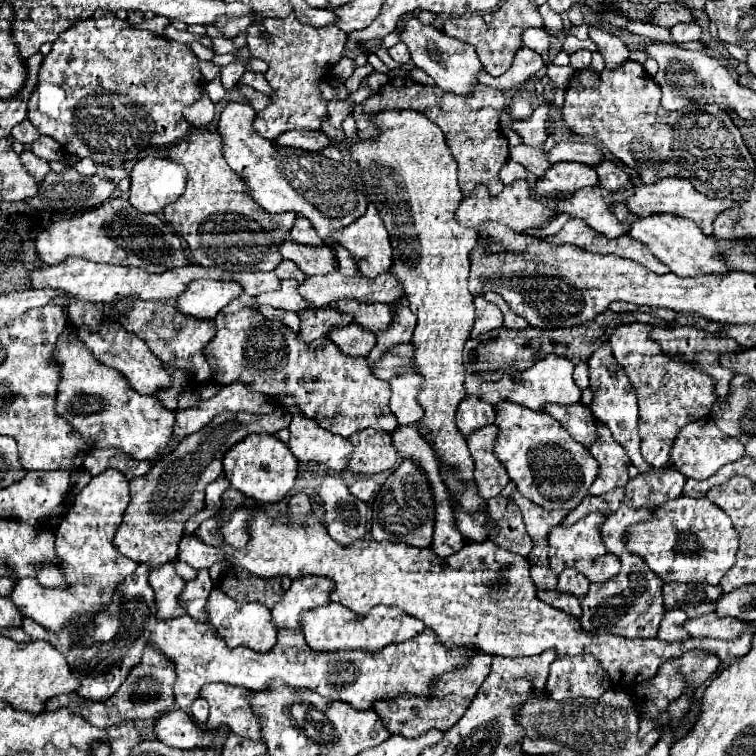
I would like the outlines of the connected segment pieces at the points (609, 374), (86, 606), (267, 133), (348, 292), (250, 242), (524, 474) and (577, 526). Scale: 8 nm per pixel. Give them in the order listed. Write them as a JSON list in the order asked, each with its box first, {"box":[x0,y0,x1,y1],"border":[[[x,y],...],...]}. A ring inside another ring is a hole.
[{"box":[588,343,650,473],"border":[[[604,343],[600,345],[592,357],[588,359],[588,367],[590,367],[590,387],[594,391],[594,403],[590,405],[592,413],[596,415],[596,419],[606,425],[614,439],[626,449],[632,465],[640,471],[640,473],[646,473],[650,471],[650,467],[646,467],[646,461],[642,459],[640,455],[640,437],[638,437],[638,405],[636,405],[636,393],[630,385],[630,379],[626,377],[626,373],[622,371],[622,367],[618,367],[612,351],[610,351],[610,345]]]},{"box":[10,469,138,633],"border":[[[106,469],[104,473],[92,477],[92,481],[76,497],[72,509],[56,527],[56,551],[66,567],[64,579],[70,589],[46,589],[36,578],[31,577],[18,581],[10,597],[24,617],[34,619],[50,633],[60,633],[82,615],[98,615],[110,605],[116,585],[138,567],[138,563],[126,559],[126,555],[118,555],[118,549],[112,543],[114,531],[118,523],[122,523],[128,501],[128,479],[120,471]]]},{"box":[246,13,346,139],"border":[[[290,13],[284,19],[262,19],[262,23],[252,23],[252,27],[246,33],[248,33],[250,55],[268,63],[268,71],[264,73],[264,77],[272,87],[272,95],[268,95],[270,101],[268,107],[258,111],[254,119],[254,129],[258,131],[258,135],[266,139],[274,139],[290,129],[322,129],[322,121],[328,119],[328,109],[326,109],[328,101],[322,97],[320,83],[330,79],[334,65],[340,61],[346,45],[346,33],[338,31],[336,25],[320,27],[320,29],[312,25],[304,25],[296,19],[294,13]]]},{"box":[298,273,404,309],"border":[[[332,273],[332,275],[316,275],[316,277],[308,277],[306,283],[302,283],[298,287],[298,293],[308,301],[310,307],[314,309],[322,309],[328,307],[332,303],[336,303],[338,299],[356,299],[360,303],[394,303],[398,297],[404,295],[402,287],[398,285],[396,277],[392,273],[386,275],[378,275],[378,279],[366,279],[366,277],[344,277],[342,273]]]},{"box":[164,129,296,271],"border":[[[194,129],[184,141],[170,149],[170,159],[188,171],[184,195],[164,209],[164,219],[182,235],[194,255],[194,261],[204,267],[220,267],[226,271],[274,271],[280,263],[278,243],[288,237],[296,213],[268,213],[250,199],[246,183],[230,171],[222,155],[218,133]]]},{"box":[494,401,598,511],"border":[[[502,401],[496,407],[496,425],[500,427],[500,435],[494,443],[494,453],[506,467],[518,491],[548,511],[574,509],[580,503],[578,487],[590,489],[598,477],[598,461],[594,461],[590,451],[574,441],[554,417],[530,411],[516,403]]]},{"box":[548,513,620,583],"border":[[[590,513],[584,519],[580,519],[578,523],[574,523],[572,527],[554,527],[548,533],[548,547],[550,547],[550,567],[560,573],[566,567],[574,567],[576,571],[580,571],[590,583],[604,583],[610,577],[614,577],[620,571],[620,561],[614,553],[610,553],[606,549],[606,545],[602,543],[602,523],[604,523],[604,515],[602,513]]]}]

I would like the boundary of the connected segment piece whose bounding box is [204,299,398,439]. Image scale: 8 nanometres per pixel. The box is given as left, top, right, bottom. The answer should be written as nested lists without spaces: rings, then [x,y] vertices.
[[[240,299],[226,305],[214,321],[216,335],[204,347],[204,355],[210,363],[212,379],[218,385],[242,381],[252,391],[266,393],[276,401],[282,395],[292,393],[306,417],[316,419],[320,427],[346,439],[368,427],[388,433],[398,427],[398,421],[388,407],[390,383],[378,379],[364,357],[350,357],[338,351],[330,339],[304,343],[286,325],[278,321],[272,325]]]

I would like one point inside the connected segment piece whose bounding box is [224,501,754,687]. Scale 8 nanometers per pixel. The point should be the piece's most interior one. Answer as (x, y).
(459, 598)

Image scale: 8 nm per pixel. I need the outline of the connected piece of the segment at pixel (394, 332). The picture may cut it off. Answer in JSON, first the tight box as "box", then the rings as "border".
{"box":[366,305,416,365],"border":[[[400,305],[396,309],[396,317],[394,321],[390,323],[390,327],[386,331],[380,331],[376,337],[378,337],[378,343],[376,347],[370,351],[370,355],[366,357],[370,365],[376,365],[384,353],[400,343],[408,343],[412,341],[412,331],[416,327],[416,315],[408,309],[408,305]]]}

